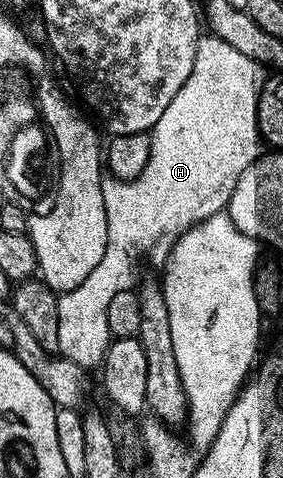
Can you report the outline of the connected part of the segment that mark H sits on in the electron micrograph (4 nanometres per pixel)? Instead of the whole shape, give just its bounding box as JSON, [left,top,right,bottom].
[58,33,267,369]

